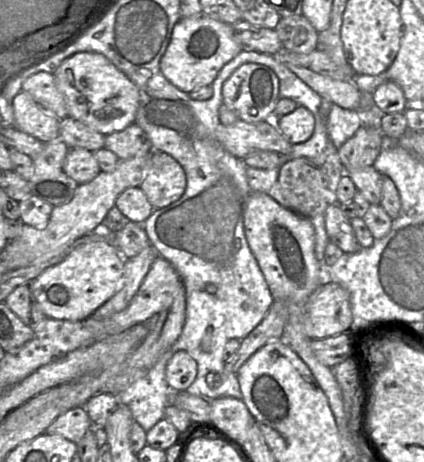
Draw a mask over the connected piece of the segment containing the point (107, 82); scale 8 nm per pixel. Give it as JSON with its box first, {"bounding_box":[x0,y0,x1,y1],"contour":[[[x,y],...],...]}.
{"bounding_box":[53,52,139,136],"contour":[[[80,52],[66,58],[53,73],[68,116],[104,136],[124,130],[134,123],[139,93],[134,83],[100,53]]]}

